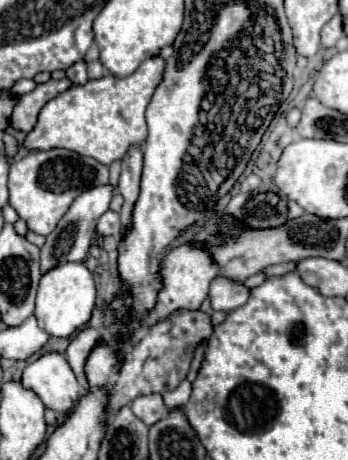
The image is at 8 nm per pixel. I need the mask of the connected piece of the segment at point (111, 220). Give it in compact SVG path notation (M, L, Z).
M107 210L99 222L97 222L97 234L99 236L119 236L121 232L121 222L119 222L119 214Z

